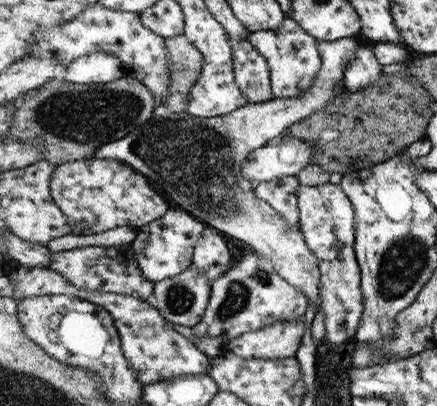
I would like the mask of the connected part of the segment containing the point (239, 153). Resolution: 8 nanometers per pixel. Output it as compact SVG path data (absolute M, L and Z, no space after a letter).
M360 36L342 38L334 42L317 41L317 49L320 51L324 66L321 73L318 73L313 86L298 97L274 98L259 103L248 103L241 106L240 109L234 110L233 113L214 118L202 118L190 114L188 111L161 112L138 130L130 133L128 137L102 146L93 156L95 158L116 158L128 163L156 184L157 189L163 192L166 200L170 202L172 209L182 206L197 219L222 232L226 237L242 240L256 254L269 258L283 279L304 291L306 297L313 301L316 314L311 324L311 337L316 345L326 334L326 314L322 314L321 308L321 260L309 249L301 228L294 225L289 226L289 223L277 211L274 211L264 199L256 195L252 184L243 176L241 165L248 160L250 153L261 149L268 140L276 138L280 134L283 135L291 125L309 118L324 105L333 102L336 96L345 90L345 70L348 69L350 62L354 62L358 48L361 48L361 44L364 42Z

